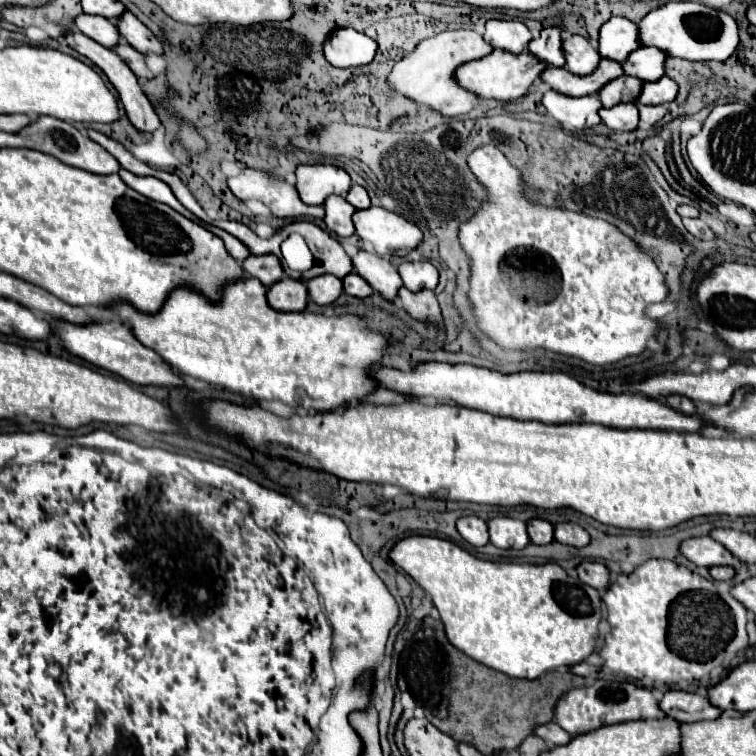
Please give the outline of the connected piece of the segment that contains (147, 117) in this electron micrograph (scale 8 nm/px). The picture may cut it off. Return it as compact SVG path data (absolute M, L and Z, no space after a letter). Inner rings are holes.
M79 31L67 33L67 43L69 43L77 53L85 55L87 59L91 59L91 61L109 77L109 81L113 83L113 87L115 87L117 93L119 93L119 99L121 99L121 103L123 103L123 107L125 107L125 111L127 111L127 115L129 115L129 119L131 119L131 123L133 123L137 129L141 129L141 131L155 131L155 129L161 127L161 121L159 121L157 113L153 111L153 105L149 103L149 99L143 95L143 91L141 91L141 87L139 87L139 83L137 83L137 77L133 75L133 71L125 65L125 61L123 61L115 51L111 51L111 49L107 49L107 47L95 43L95 41L91 41L89 37L85 37L85 35L79 33Z

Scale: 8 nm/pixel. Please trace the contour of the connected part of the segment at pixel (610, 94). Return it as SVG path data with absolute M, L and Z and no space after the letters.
M629 75L617 77L615 81L609 81L597 95L603 103L603 107L615 107L619 101L627 103L627 101L635 101L641 93L641 81Z

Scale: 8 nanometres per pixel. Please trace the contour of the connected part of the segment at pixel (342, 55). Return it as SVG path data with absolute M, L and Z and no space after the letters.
M337 29L325 41L325 57L333 67L361 67L375 59L375 39L355 29Z

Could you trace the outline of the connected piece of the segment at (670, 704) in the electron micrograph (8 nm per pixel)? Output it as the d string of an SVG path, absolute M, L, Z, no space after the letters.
M667 691L659 703L659 707L679 723L695 723L703 719L719 717L719 709L713 707L705 697L685 691Z

